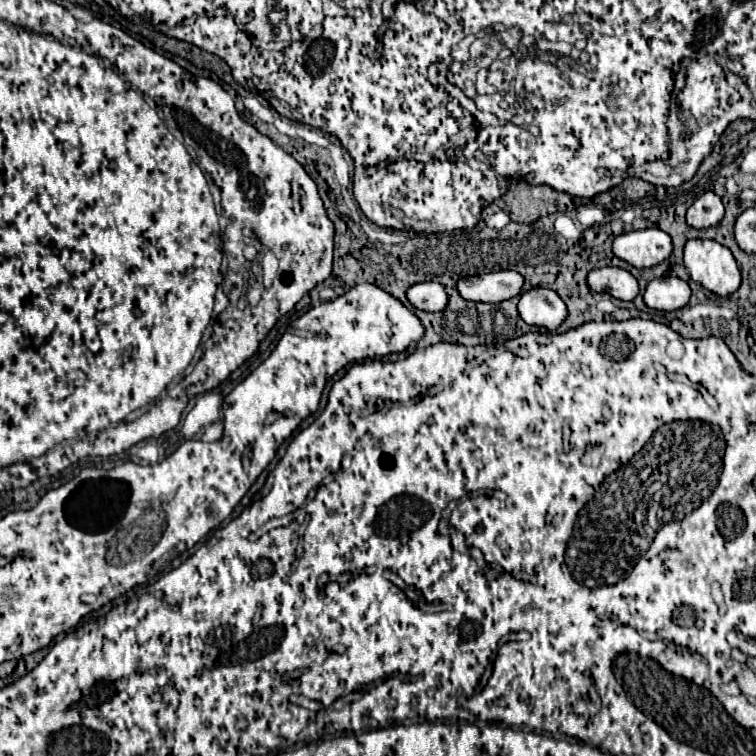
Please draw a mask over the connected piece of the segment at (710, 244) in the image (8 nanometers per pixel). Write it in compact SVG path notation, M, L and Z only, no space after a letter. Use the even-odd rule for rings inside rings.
M690 239L684 247L690 279L716 295L732 295L740 287L740 269L730 249L710 239Z

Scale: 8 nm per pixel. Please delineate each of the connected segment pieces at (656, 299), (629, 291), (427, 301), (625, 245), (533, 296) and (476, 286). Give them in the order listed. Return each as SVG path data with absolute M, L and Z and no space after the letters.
M678 277L654 279L646 285L644 303L656 311L676 311L682 309L690 299L690 287Z
M620 267L592 269L586 281L594 293L608 293L620 301L632 301L638 295L638 281Z
M426 281L426 283L416 283L406 291L408 301L420 309L420 311L444 311L448 297L444 293L444 287L440 283L434 281Z
M642 229L618 235L612 243L612 251L618 259L638 269L646 269L670 257L672 241L660 229Z
M534 287L520 295L518 313L528 325L556 329L568 315L564 301L558 297L556 291Z
M494 271L486 275L476 275L472 279L460 279L456 287L466 301L500 303L516 297L522 289L522 283L524 279L516 271Z

